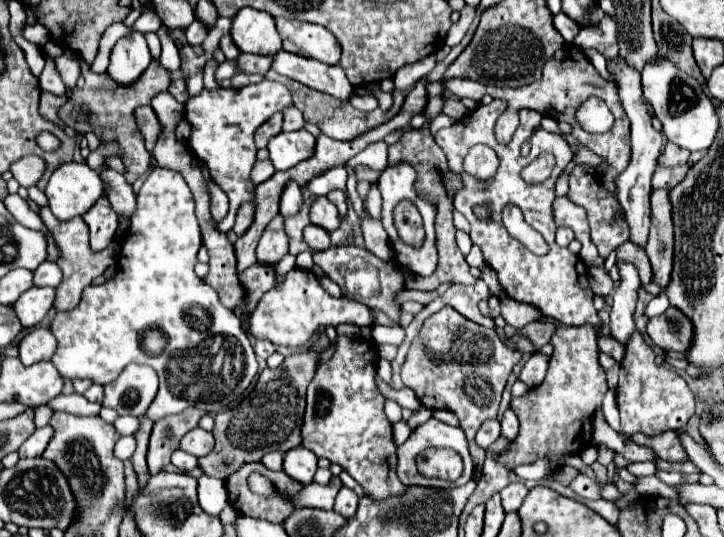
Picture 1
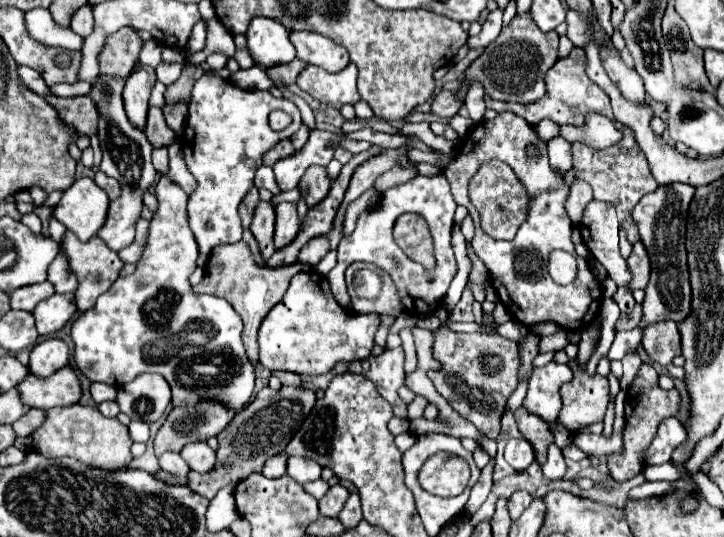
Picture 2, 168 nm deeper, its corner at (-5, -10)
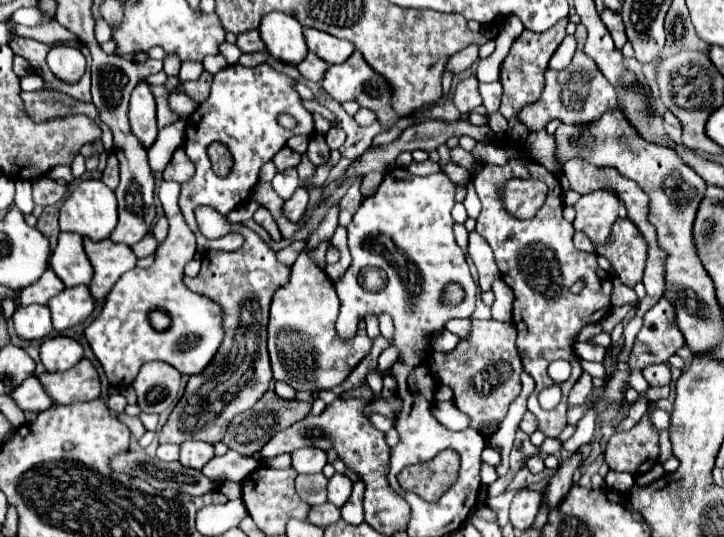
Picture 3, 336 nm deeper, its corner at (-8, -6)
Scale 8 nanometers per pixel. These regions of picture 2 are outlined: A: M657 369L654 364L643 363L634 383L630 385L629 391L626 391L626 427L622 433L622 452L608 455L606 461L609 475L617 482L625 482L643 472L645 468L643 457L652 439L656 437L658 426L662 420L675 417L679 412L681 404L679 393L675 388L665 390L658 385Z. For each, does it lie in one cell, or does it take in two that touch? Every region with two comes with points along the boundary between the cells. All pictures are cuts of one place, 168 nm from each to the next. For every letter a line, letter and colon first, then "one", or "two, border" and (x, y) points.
A: one

